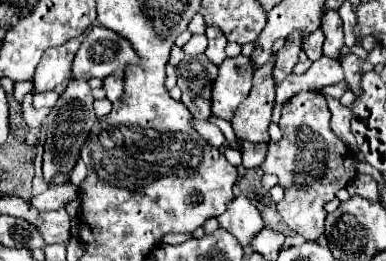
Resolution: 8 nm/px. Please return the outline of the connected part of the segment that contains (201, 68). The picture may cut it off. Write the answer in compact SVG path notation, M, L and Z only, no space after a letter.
M206 55L184 57L176 67L178 87L182 89L182 103L190 109L196 121L210 121L210 89L214 87L214 77L218 67L206 59Z

